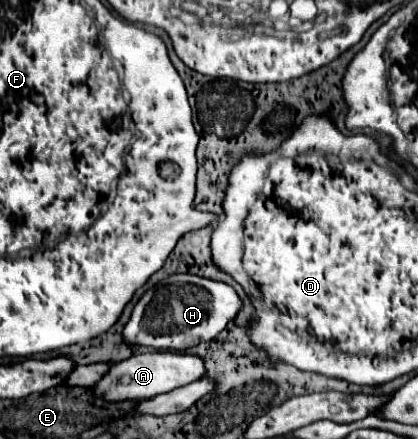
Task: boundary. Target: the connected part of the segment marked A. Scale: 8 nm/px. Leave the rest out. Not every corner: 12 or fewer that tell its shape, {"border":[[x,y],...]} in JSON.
{"border":[[133,355],[93,385],[107,401],[149,399],[205,375],[199,355]]}

